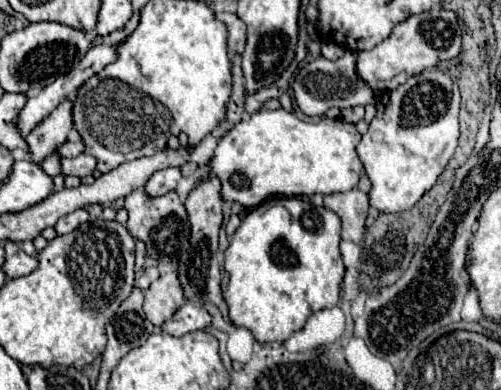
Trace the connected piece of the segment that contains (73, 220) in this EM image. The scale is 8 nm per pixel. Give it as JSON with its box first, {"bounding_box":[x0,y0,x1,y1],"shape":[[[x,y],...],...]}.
{"bounding_box":[54,210,90,234],"shape":[[[76,210],[76,212],[68,214],[68,216],[62,216],[62,218],[56,222],[54,228],[56,228],[58,234],[68,234],[68,232],[76,230],[80,224],[88,222],[88,218],[90,218],[90,214],[88,214],[86,210]]]}

